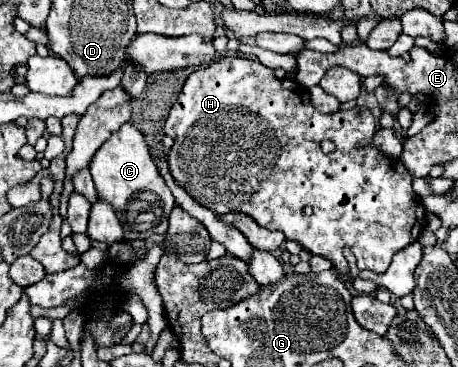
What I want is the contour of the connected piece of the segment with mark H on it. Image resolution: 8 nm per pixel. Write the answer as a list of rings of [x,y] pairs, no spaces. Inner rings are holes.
[[[222,57],[212,65],[200,67],[194,73],[190,73],[190,77],[186,79],[182,93],[178,95],[176,103],[170,109],[170,115],[164,123],[164,133],[174,137],[174,145],[166,157],[168,167],[172,177],[176,179],[176,183],[202,207],[208,207],[210,211],[214,211],[216,215],[222,213],[232,213],[232,211],[240,211],[250,215],[254,221],[260,223],[260,227],[266,229],[276,229],[282,231],[286,235],[286,239],[292,239],[296,243],[300,243],[306,251],[310,251],[312,255],[322,255],[326,259],[332,261],[332,265],[340,271],[340,273],[348,273],[348,261],[344,257],[344,247],[348,247],[354,257],[356,257],[356,265],[358,269],[370,269],[374,273],[384,273],[392,261],[392,255],[398,253],[400,249],[404,249],[406,245],[410,245],[412,241],[416,241],[422,233],[422,229],[426,227],[426,215],[424,215],[424,207],[420,205],[420,199],[416,197],[416,193],[412,191],[412,175],[408,173],[408,169],[404,169],[400,159],[388,159],[384,153],[380,157],[380,151],[372,145],[360,147],[360,141],[370,139],[372,133],[376,131],[376,123],[372,113],[366,107],[354,107],[348,111],[336,111],[336,113],[320,113],[312,103],[310,103],[310,93],[308,89],[304,89],[296,79],[292,77],[284,77],[284,79],[276,79],[274,71],[264,67],[260,61],[256,59],[244,59],[244,57]],[[324,139],[330,139],[332,143],[336,143],[336,151],[334,153],[322,153],[320,143]],[[310,205],[314,209],[314,213],[310,217],[304,217],[302,209]]]

